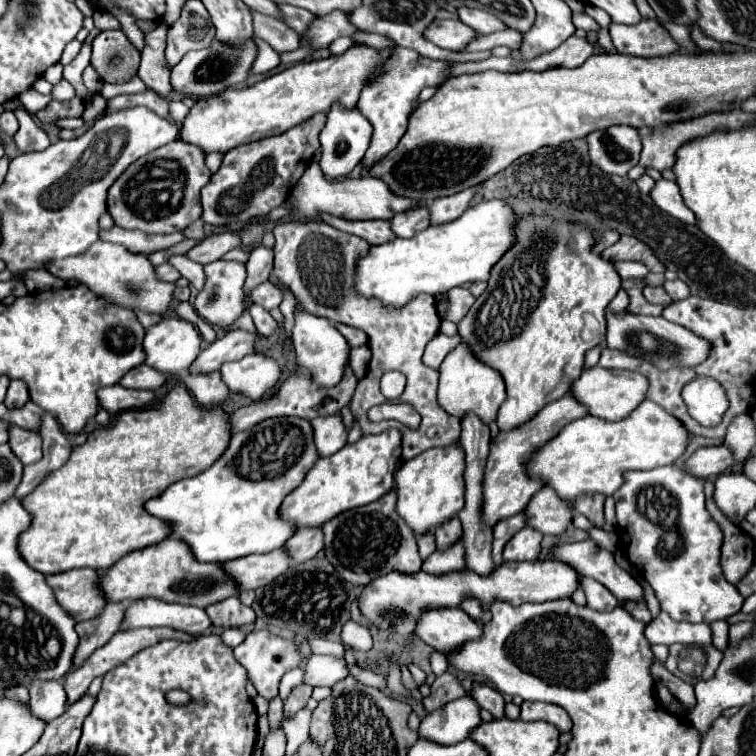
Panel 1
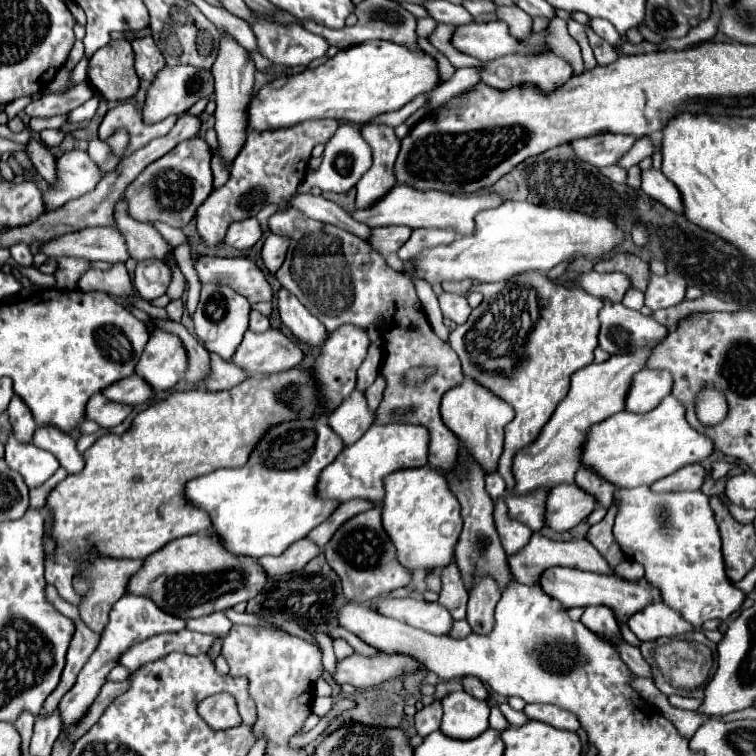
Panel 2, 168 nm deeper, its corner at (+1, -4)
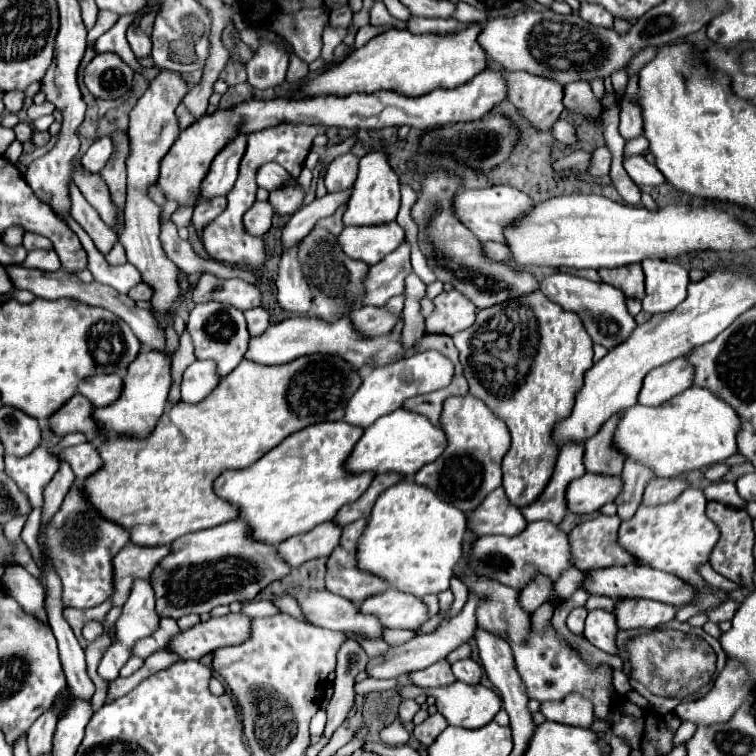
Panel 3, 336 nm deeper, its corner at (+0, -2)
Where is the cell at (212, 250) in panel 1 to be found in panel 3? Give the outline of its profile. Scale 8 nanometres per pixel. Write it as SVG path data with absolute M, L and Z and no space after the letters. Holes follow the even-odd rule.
M255 202L253 208L243 216L245 232L251 236L263 236L271 228L273 208L269 202Z

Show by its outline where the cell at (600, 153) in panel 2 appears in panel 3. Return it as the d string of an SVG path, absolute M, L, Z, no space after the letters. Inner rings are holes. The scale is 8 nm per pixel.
M557 120L557 124L553 126L553 136L565 146L575 146L577 144L575 128L567 120Z

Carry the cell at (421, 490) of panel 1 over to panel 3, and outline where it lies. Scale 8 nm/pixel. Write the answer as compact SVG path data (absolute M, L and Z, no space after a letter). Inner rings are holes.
M403 478L395 486L387 488L375 502L373 512L369 516L369 524L365 536L359 540L359 556L357 562L363 570L373 572L385 580L389 580L391 588L401 592L411 592L417 598L425 594L439 594L449 588L449 580L453 576L453 568L461 558L461 544L467 530L465 512L457 510L453 504L441 500L431 488L415 484L413 478Z

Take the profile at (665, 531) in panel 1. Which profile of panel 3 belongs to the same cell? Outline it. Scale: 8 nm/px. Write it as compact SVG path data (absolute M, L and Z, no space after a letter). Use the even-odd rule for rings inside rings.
M687 488L677 500L659 504L659 506L645 506L641 504L633 518L621 522L619 528L619 544L633 554L637 560L643 560L647 566L673 574L695 588L693 606L699 610L717 608L727 600L727 592L711 586L699 574L699 566L709 562L709 556L719 540L719 530L715 522L707 516L707 498L703 490Z

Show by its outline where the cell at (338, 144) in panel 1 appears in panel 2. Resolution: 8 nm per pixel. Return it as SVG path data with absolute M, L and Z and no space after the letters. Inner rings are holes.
M342 124L336 130L336 134L326 142L326 150L324 150L324 156L322 158L324 160L322 160L320 168L314 174L308 174L304 178L300 190L308 190L312 186L318 186L320 190L328 190L328 192L348 192L352 186L356 186L356 182L360 180L360 176L372 164L372 150L364 142L360 130L356 126Z

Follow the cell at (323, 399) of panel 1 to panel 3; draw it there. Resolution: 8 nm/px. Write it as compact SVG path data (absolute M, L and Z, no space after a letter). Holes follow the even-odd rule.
M365 306L359 312L351 312L351 322L365 338L377 338L389 334L399 316L389 314L381 306Z

